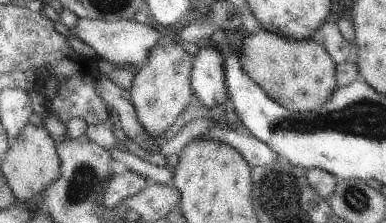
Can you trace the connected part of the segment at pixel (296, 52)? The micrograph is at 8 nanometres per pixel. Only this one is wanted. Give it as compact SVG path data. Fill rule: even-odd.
M260 27L243 39L238 58L246 75L263 88L266 95L293 112L314 111L325 104L338 87L337 64L322 42L314 37L297 40Z

